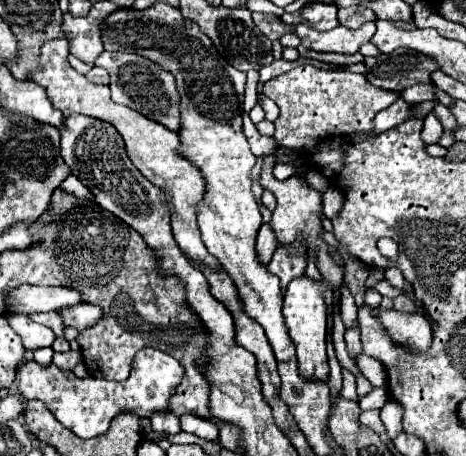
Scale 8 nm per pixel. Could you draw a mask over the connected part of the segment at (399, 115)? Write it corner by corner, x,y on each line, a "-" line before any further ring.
398,98
387,109
378,112
374,118
374,129
371,134
381,134
402,122
406,122
408,118
412,118
412,108
414,106
407,104
402,98

